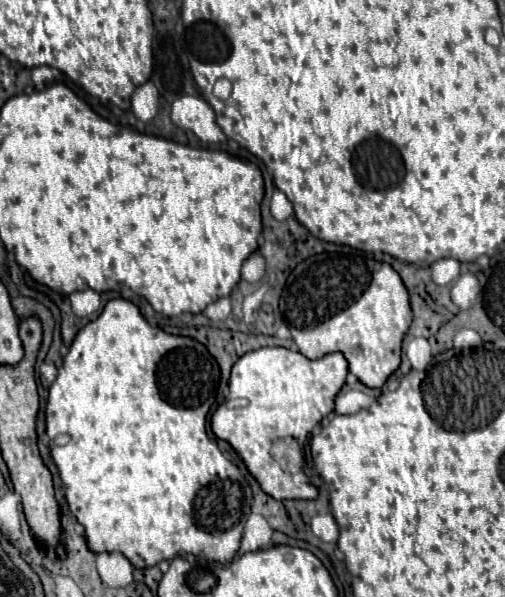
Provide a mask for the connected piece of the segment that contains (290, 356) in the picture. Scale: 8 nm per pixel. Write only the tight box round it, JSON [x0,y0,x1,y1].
[211,348,347,500]

